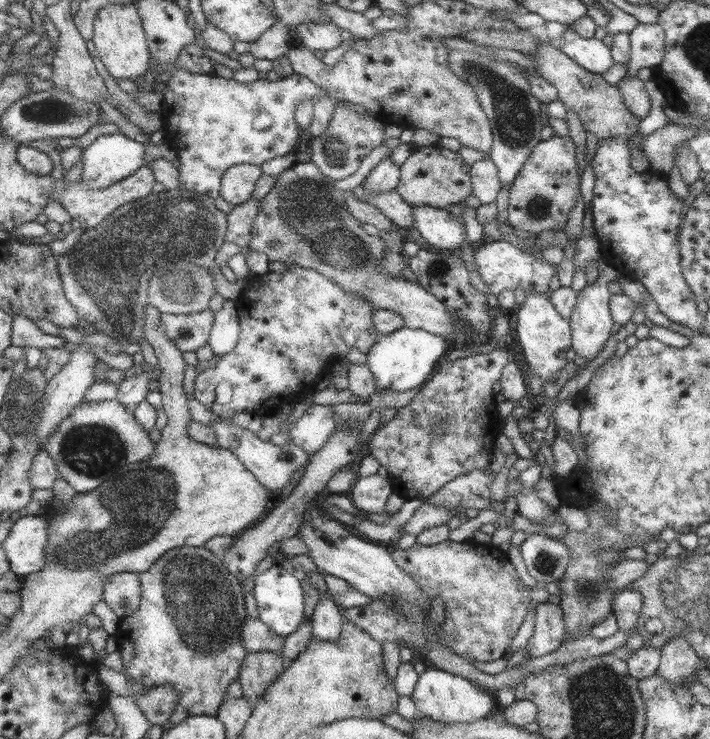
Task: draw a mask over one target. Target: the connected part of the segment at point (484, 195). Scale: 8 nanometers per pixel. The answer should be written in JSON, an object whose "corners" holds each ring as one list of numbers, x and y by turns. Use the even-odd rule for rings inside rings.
{"corners":[[484,156,470,165,469,172,472,195,479,200,480,204,494,202,496,194,501,189,494,162]]}

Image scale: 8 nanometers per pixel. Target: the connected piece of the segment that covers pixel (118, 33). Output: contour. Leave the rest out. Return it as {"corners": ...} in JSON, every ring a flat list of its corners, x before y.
{"corners":[[107,4,103,6,92,22,91,42,96,50,96,57,102,62,105,70,114,79,135,80,144,75,149,64,149,50,143,40,142,20,135,5]]}

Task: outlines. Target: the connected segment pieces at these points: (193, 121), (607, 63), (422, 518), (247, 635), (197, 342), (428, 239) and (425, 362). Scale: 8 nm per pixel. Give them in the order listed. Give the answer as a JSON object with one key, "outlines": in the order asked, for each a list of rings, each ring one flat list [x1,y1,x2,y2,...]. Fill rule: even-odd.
{"outlines":[[[171,69,169,80,163,90,162,111,171,121,176,120,173,132,177,135,175,154,179,161,177,188,217,198,221,189,222,174,230,166,255,164,260,166,265,160,275,156,285,156,294,152,297,133,300,131,294,121,294,112,299,102,313,98,327,98,309,79,293,73,276,81,260,79,239,83,234,79,223,79,216,74,193,74,181,69]],[[567,26,565,33,555,44,560,51,563,51,563,54,569,56,587,72,603,75,613,66,613,56,602,40,579,38,570,26]],[[423,502,419,509,415,510,408,524,402,526,400,536,405,534,418,535,422,530,433,526,445,525,448,519,455,516,461,516,462,510,456,508,441,508,441,506,431,506]],[[246,618,240,630,240,638,243,650,247,653,270,650,278,654,282,647,282,637,271,632,258,618]],[[208,308,191,314,160,314,160,327,181,352,194,351,205,345,213,323,214,314]],[[413,207,413,228,427,245,441,250,455,250,465,240,463,223,459,224,446,209]],[[401,327,389,334,379,335,373,346,366,352,368,371,374,376,375,390,395,390,403,392,419,386,431,368,440,360,445,352,445,339,439,335,429,334,425,330]]]}

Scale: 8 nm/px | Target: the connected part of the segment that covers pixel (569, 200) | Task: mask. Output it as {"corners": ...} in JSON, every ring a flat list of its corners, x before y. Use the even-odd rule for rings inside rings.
{"corners":[[553,135,535,146,508,190,508,223,519,230,538,235,541,230,563,230,568,212,580,195,580,176,584,160,577,155,577,146,568,136]]}

